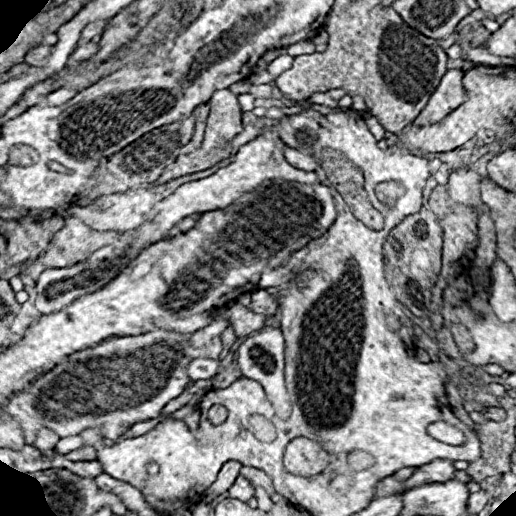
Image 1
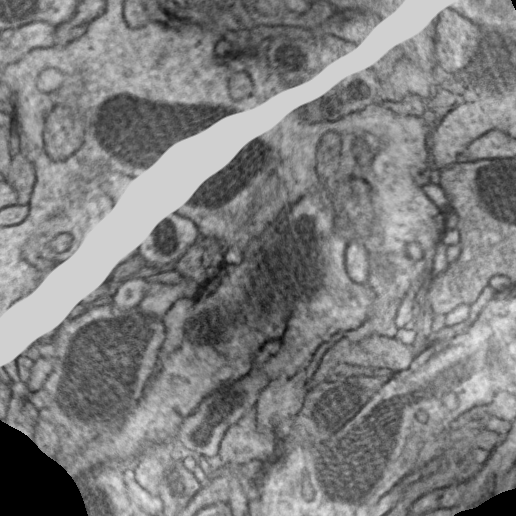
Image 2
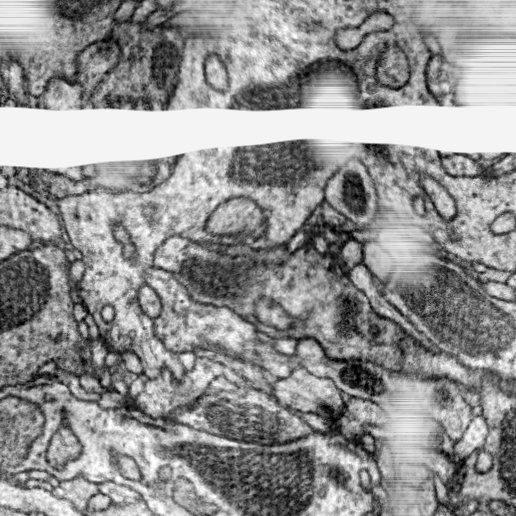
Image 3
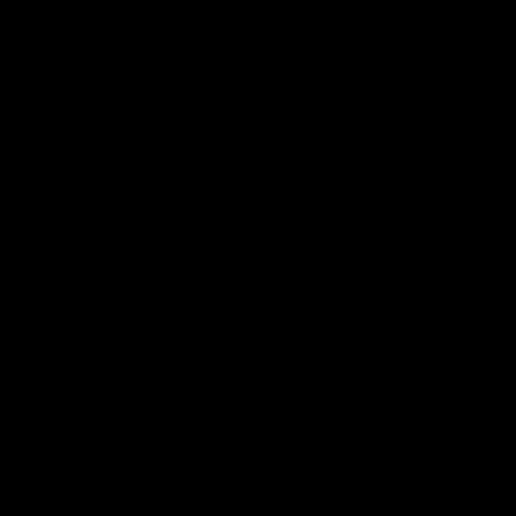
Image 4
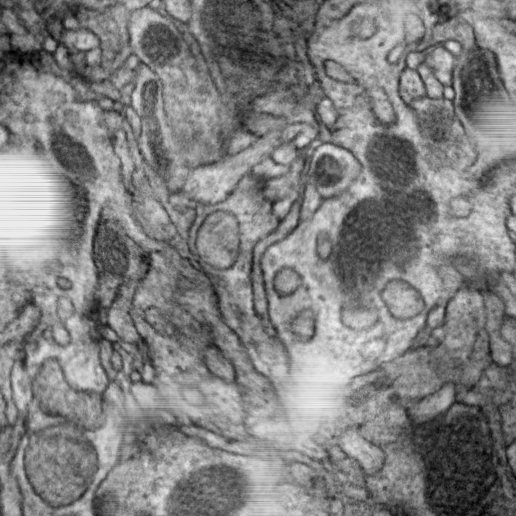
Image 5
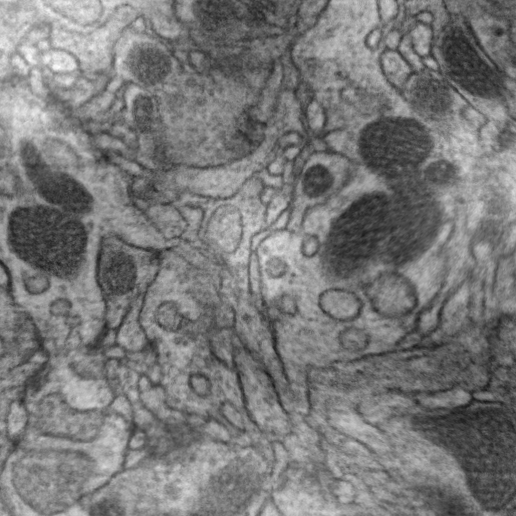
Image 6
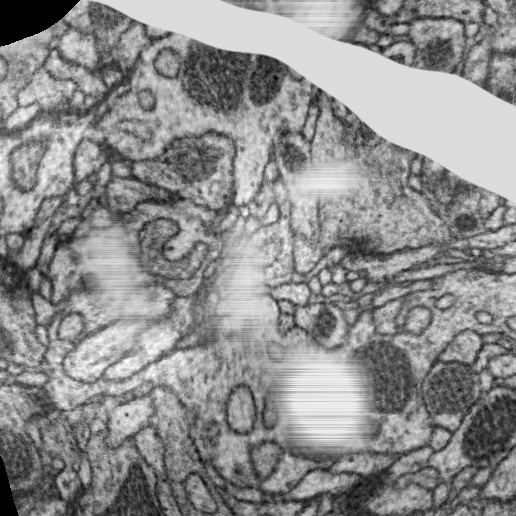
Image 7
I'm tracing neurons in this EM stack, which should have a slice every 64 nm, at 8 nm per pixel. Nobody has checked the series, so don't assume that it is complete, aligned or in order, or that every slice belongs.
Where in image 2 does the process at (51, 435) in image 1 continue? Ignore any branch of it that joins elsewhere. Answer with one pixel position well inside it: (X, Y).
(38, 401)

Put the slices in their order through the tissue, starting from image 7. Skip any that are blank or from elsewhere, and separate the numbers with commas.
7, 6, 5, 3, 2, 1

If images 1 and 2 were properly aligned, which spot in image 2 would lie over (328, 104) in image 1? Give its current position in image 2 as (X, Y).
(439, 254)

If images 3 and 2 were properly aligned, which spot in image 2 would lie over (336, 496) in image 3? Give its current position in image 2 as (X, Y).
(300, 505)

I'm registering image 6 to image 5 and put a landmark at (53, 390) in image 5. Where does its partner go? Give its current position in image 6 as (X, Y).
(48, 417)

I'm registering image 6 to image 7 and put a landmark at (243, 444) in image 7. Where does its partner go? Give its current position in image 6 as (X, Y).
(370, 313)

